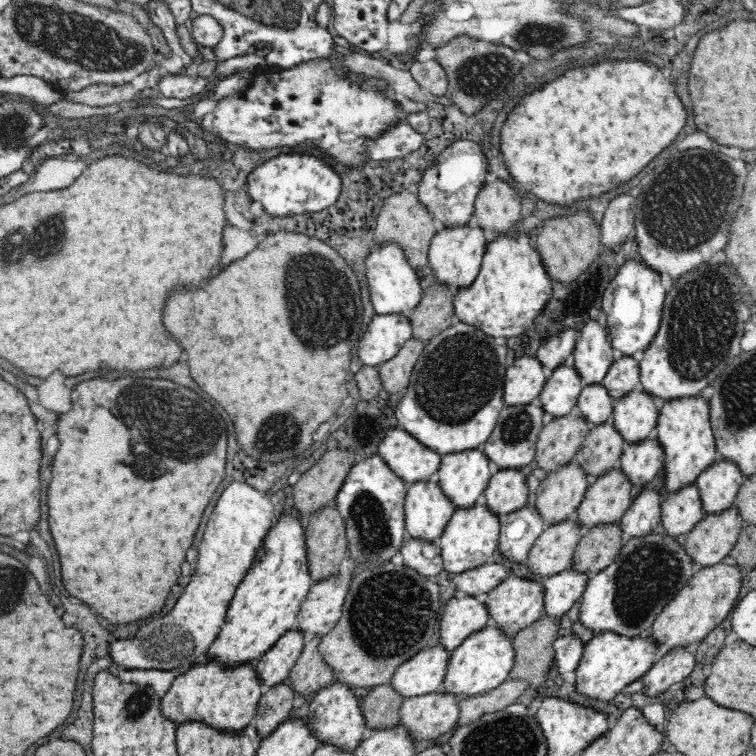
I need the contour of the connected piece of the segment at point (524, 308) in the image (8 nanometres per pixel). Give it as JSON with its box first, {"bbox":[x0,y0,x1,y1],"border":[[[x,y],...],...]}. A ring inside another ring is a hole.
{"bbox":[453,233,554,338],"border":[[[512,233],[498,234],[493,241],[487,242],[480,272],[476,277],[476,281],[470,287],[454,292],[453,307],[458,320],[475,326],[484,334],[494,338],[511,338],[522,334],[544,310],[546,303],[552,301],[554,295],[550,276],[542,264],[539,252],[534,247],[534,238],[522,233],[517,237]]]}

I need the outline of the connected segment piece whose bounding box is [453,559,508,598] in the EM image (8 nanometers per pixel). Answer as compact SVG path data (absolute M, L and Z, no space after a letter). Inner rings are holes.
M491 559L484 566L466 570L462 574L455 574L453 582L456 584L459 594L483 598L488 592L494 590L504 578L508 578L506 568Z

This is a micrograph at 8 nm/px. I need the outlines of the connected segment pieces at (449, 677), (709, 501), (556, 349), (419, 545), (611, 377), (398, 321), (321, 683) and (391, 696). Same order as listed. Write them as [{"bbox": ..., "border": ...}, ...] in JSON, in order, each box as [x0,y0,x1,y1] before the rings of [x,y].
[{"bbox":[441,621,515,698],"border":[[[490,621],[482,630],[470,634],[456,650],[450,653],[447,673],[441,690],[458,696],[458,698],[486,694],[509,678],[514,661],[515,650],[512,637],[506,636]]]},{"bbox":[697,458,746,515],"border":[[[719,458],[712,462],[697,479],[705,515],[718,515],[734,506],[735,499],[746,476],[729,460]]]},{"bbox":[536,328,578,373],"border":[[[567,328],[565,331],[546,339],[540,345],[536,357],[543,364],[547,373],[571,361],[577,338],[578,332]]]},{"bbox":[399,539,443,578],"border":[[[411,539],[402,546],[399,560],[412,570],[417,570],[421,576],[433,578],[436,574],[440,574],[443,569],[440,551],[438,542],[430,543]]]},{"bbox":[602,356,639,402],"border":[[[622,356],[610,366],[602,383],[614,402],[639,388],[638,361],[633,356]]]},{"bbox":[358,314,412,366],"border":[[[376,314],[358,344],[358,356],[366,366],[380,366],[394,358],[404,342],[412,337],[408,315]]]},{"bbox":[288,636,335,696],"border":[[[320,636],[307,640],[301,655],[289,674],[288,681],[291,688],[302,696],[317,693],[318,690],[335,682],[333,670],[321,657],[317,643],[319,640]]]},{"bbox":[361,683,404,730],"border":[[[390,683],[371,689],[361,703],[368,729],[380,730],[401,724],[400,707],[404,700]]]}]

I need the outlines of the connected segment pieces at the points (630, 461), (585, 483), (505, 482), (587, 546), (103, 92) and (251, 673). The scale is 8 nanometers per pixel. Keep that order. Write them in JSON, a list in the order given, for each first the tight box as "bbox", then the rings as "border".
[{"bbox":[618,436,664,488],"border":[[[656,436],[624,446],[618,460],[622,473],[636,488],[646,488],[663,469],[664,451]]]},{"bbox":[536,460,591,526],"border":[[[575,460],[548,473],[536,494],[536,509],[547,526],[558,524],[577,511],[591,480]]]},{"bbox":[482,470,528,518],"border":[[[499,470],[492,475],[483,495],[482,501],[498,518],[516,513],[528,502],[527,476],[521,470]]]},{"bbox":[571,522,626,577],"border":[[[618,522],[600,524],[584,531],[571,568],[592,577],[614,562],[626,541]]]},{"bbox":[62,83,138,107],"border":[[[132,83],[124,84],[92,84],[78,91],[62,92],[62,99],[74,102],[74,104],[86,104],[88,106],[111,107],[118,106],[121,102],[132,101],[138,90]]]},{"bbox":[161,660,262,734],"border":[[[197,660],[188,672],[180,674],[161,698],[164,718],[176,722],[203,722],[222,734],[236,734],[251,724],[261,700],[262,683],[255,664],[223,668],[215,660]]]}]

